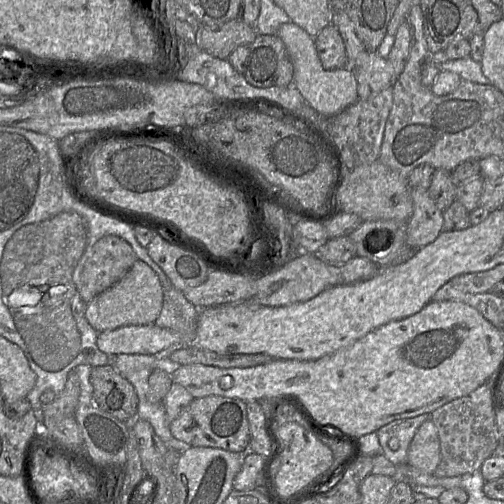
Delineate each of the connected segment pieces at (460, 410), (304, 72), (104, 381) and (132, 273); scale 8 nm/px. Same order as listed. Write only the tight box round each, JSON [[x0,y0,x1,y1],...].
[[431,382,498,477],[276,22,359,117],[90,365,139,421],[86,259,163,332]]

